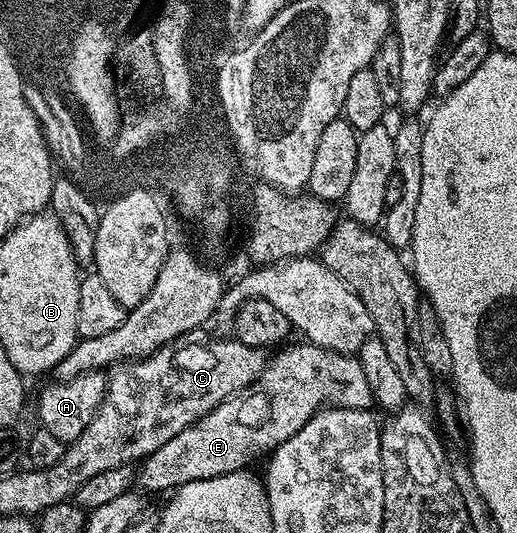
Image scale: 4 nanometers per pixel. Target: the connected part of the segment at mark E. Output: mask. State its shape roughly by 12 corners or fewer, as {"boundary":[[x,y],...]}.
{"boundary":[[300,341],[137,467],[174,492],[244,470],[324,407],[372,402],[355,355]]}

